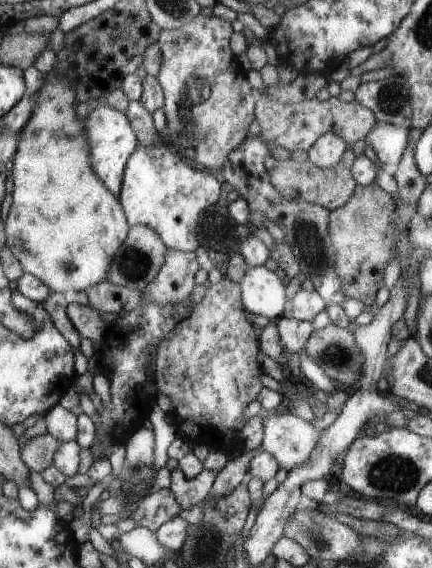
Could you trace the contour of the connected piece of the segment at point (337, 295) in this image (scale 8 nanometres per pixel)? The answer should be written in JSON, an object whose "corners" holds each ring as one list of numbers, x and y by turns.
{"corners":[[260,136,248,138,230,152,224,168,216,176,225,182,228,189,235,189,240,197,248,201,251,207,249,222,253,229,267,229,263,220,268,219,284,231,285,241,290,245,294,258,299,262,301,277,312,280,316,292,320,294,325,304,344,304,349,296,342,290,344,288,342,280,336,276,336,266,334,266,336,251,330,240,330,232,328,232,330,211,314,202,282,198,282,194,272,184,264,164,264,161,270,157,270,146,264,142,264,138]]}

